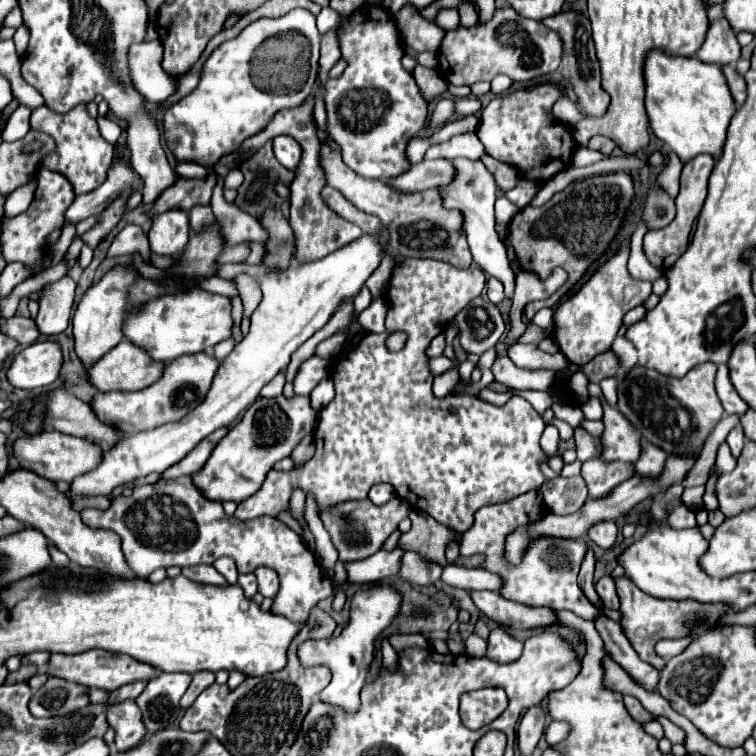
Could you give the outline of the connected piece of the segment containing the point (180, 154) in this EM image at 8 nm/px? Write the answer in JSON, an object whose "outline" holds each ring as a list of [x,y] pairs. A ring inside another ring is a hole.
{"outline":[[[296,8],[282,18],[262,18],[252,22],[234,40],[222,42],[210,54],[210,58],[202,66],[198,86],[188,96],[184,96],[180,102],[176,102],[172,108],[166,110],[162,128],[170,152],[178,160],[197,162],[206,168],[212,168],[222,156],[238,152],[238,148],[246,138],[266,128],[266,124],[274,118],[274,112],[304,104],[304,100],[312,94],[318,54],[320,54],[320,32],[316,28],[316,18],[308,10]],[[290,30],[302,34],[310,44],[310,76],[300,88],[294,88],[294,94],[262,92],[250,80],[250,60],[254,56],[254,50],[266,38]]]}

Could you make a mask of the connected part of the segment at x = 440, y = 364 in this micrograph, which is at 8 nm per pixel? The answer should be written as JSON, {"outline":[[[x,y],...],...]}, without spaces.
{"outline":[[[438,356],[438,358],[432,358],[432,360],[430,360],[430,370],[434,372],[434,376],[438,376],[438,374],[444,374],[444,372],[452,370],[454,366],[458,368],[458,362],[448,360],[446,356]]]}

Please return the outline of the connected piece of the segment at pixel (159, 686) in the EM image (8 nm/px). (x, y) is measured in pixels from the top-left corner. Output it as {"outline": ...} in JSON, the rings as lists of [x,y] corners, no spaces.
{"outline":[[[162,672],[158,678],[148,682],[144,692],[136,698],[148,734],[174,724],[182,710],[178,702],[190,682],[192,676],[186,676],[186,672]]]}

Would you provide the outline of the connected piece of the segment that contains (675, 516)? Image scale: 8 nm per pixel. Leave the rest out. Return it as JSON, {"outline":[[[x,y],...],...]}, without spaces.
{"outline":[[[680,504],[678,508],[672,510],[672,514],[668,516],[668,522],[670,522],[674,528],[678,528],[678,530],[682,530],[682,528],[694,528],[694,526],[696,526],[694,512],[688,510],[684,504]]]}

